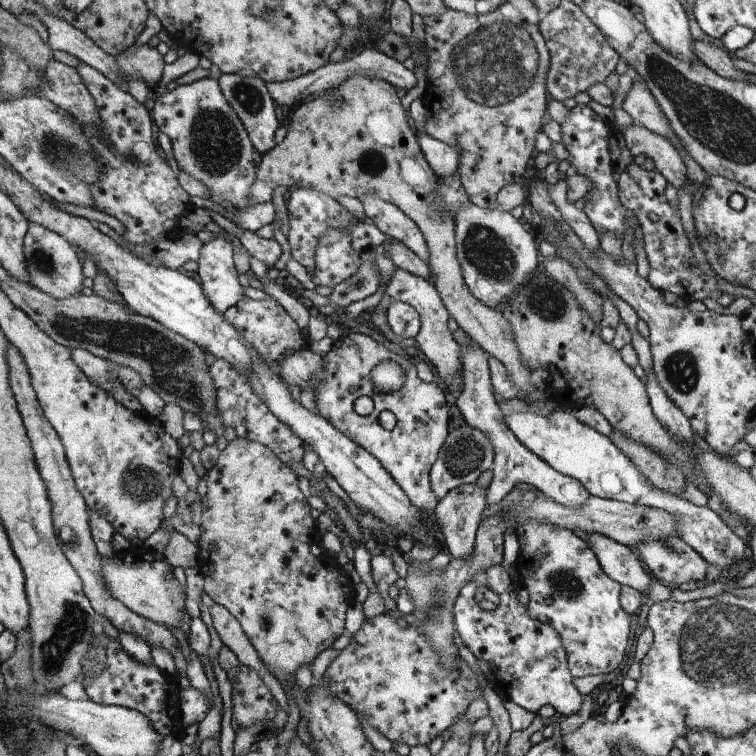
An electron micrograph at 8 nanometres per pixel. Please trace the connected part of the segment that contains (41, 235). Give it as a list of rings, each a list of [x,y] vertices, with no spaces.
[[[30,223],[30,228],[24,238],[24,252],[27,256],[27,269],[29,270],[29,282],[32,286],[49,294],[52,298],[66,298],[77,295],[82,290],[82,266],[72,250],[70,242],[60,238],[60,233],[54,232],[44,226]]]

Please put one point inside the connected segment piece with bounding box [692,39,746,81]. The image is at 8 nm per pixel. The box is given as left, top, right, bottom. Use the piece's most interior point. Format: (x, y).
(719, 60)

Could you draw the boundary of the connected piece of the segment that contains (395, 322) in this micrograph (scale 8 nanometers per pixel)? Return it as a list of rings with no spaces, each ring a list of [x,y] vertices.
[[[392,301],[387,312],[387,321],[396,336],[400,338],[416,338],[422,330],[422,320],[411,304]]]

